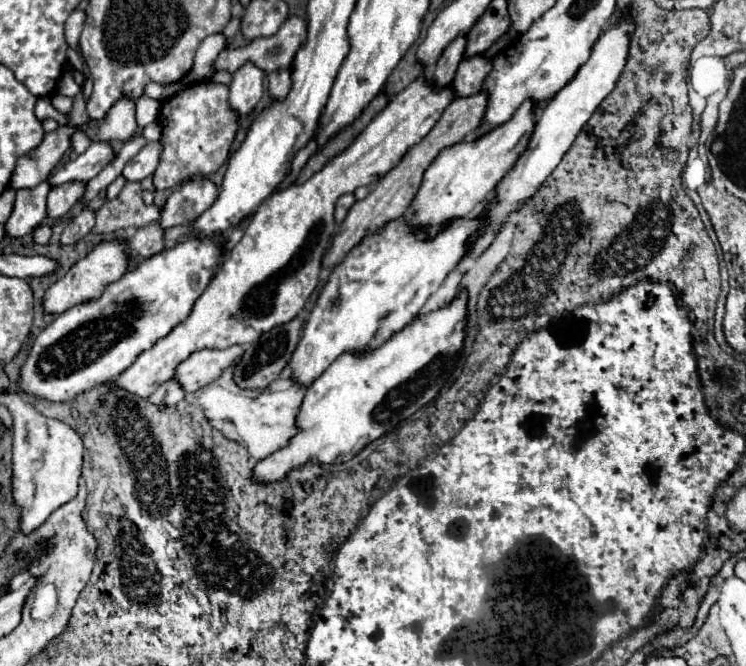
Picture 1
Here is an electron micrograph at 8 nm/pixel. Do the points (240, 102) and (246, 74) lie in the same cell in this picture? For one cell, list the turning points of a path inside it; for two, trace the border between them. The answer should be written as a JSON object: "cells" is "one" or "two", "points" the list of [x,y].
{"cells":"one","points":[[246,92]]}

